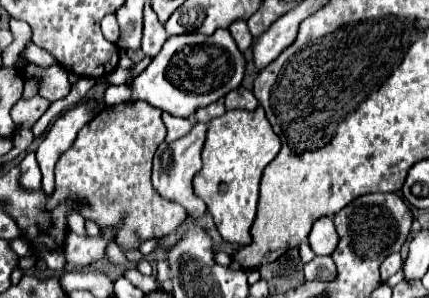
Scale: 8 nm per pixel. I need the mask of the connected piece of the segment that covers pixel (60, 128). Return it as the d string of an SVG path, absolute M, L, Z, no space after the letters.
M98 102L94 108L90 109L85 103L80 103L62 111L62 115L52 123L50 131L44 135L42 143L36 149L36 159L42 169L42 189L46 193L54 191L54 165L64 155L66 149L74 145L76 133L98 114L104 107L103 102Z

